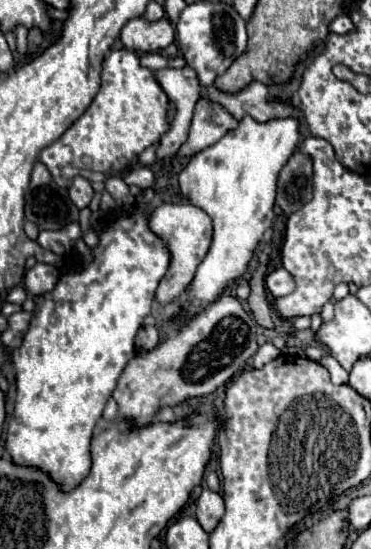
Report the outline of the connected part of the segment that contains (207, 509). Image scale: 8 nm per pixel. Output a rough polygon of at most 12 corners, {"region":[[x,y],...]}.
{"region":[[203,487],[197,521],[211,533],[225,513],[223,497]]}

